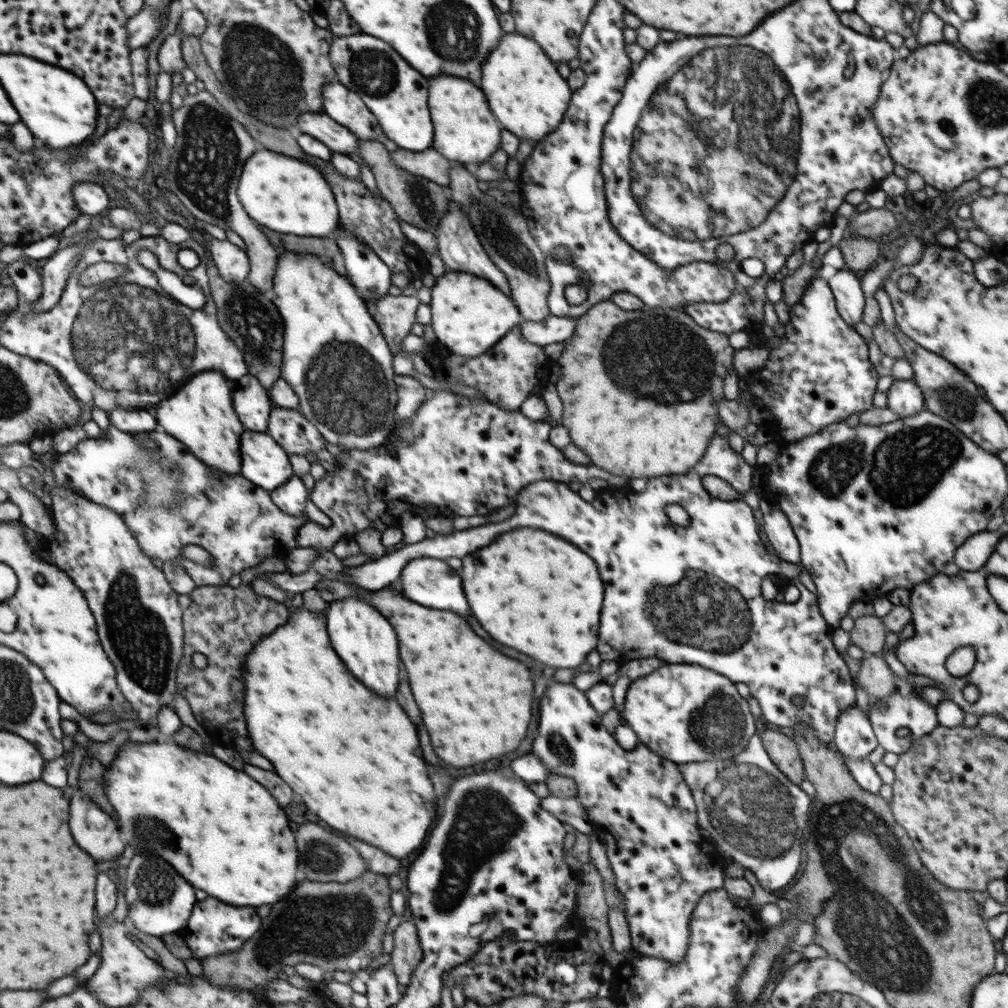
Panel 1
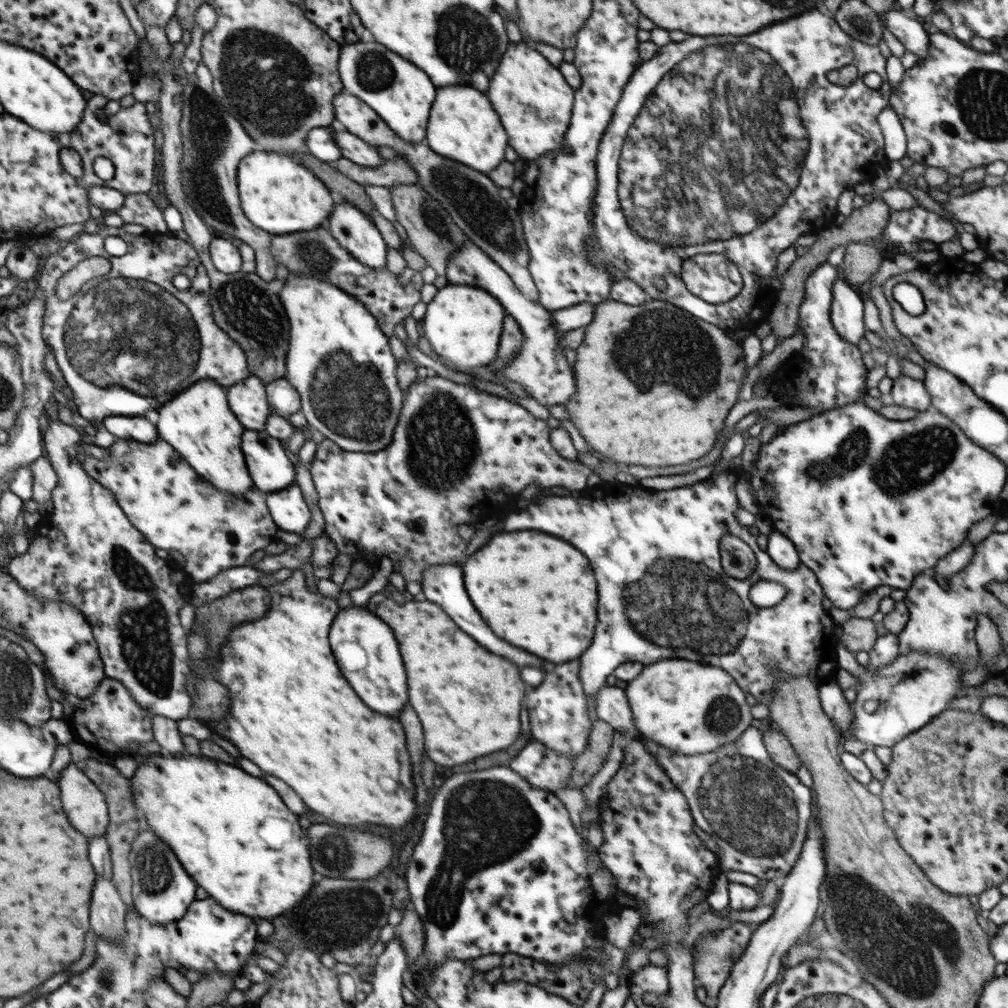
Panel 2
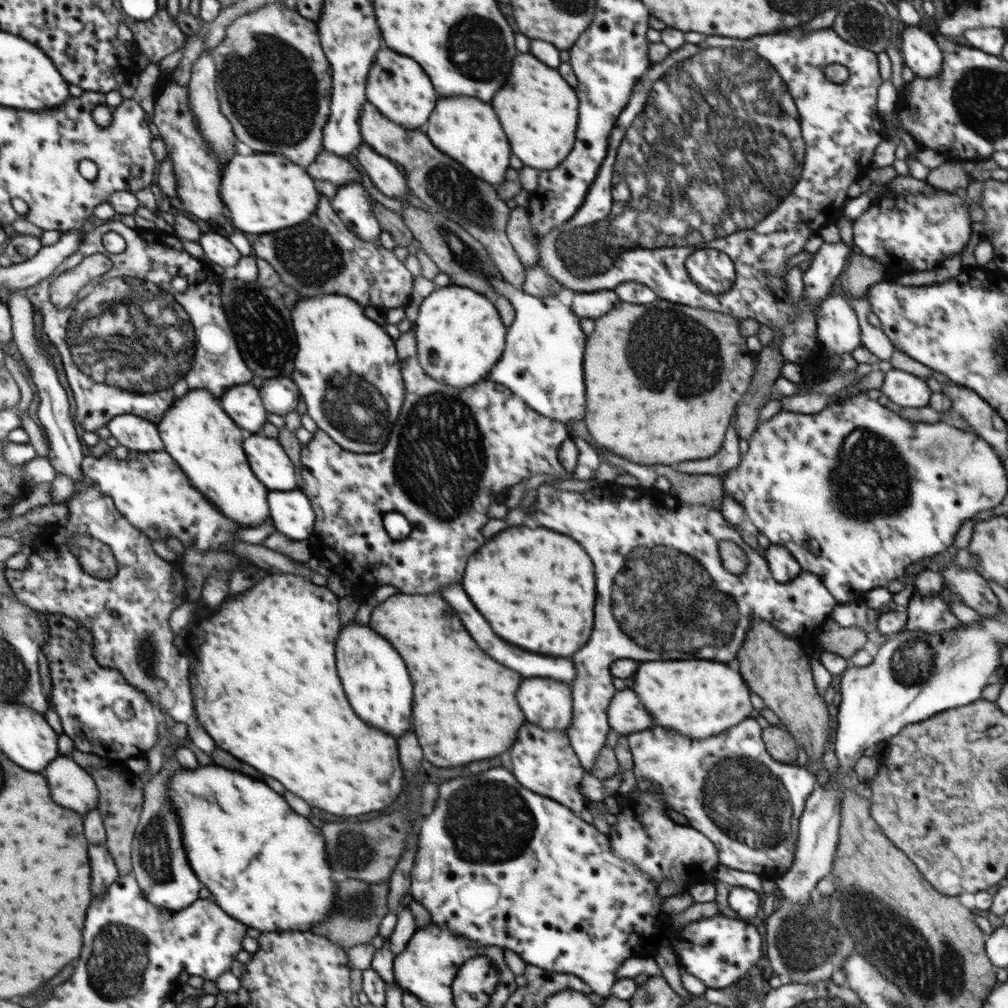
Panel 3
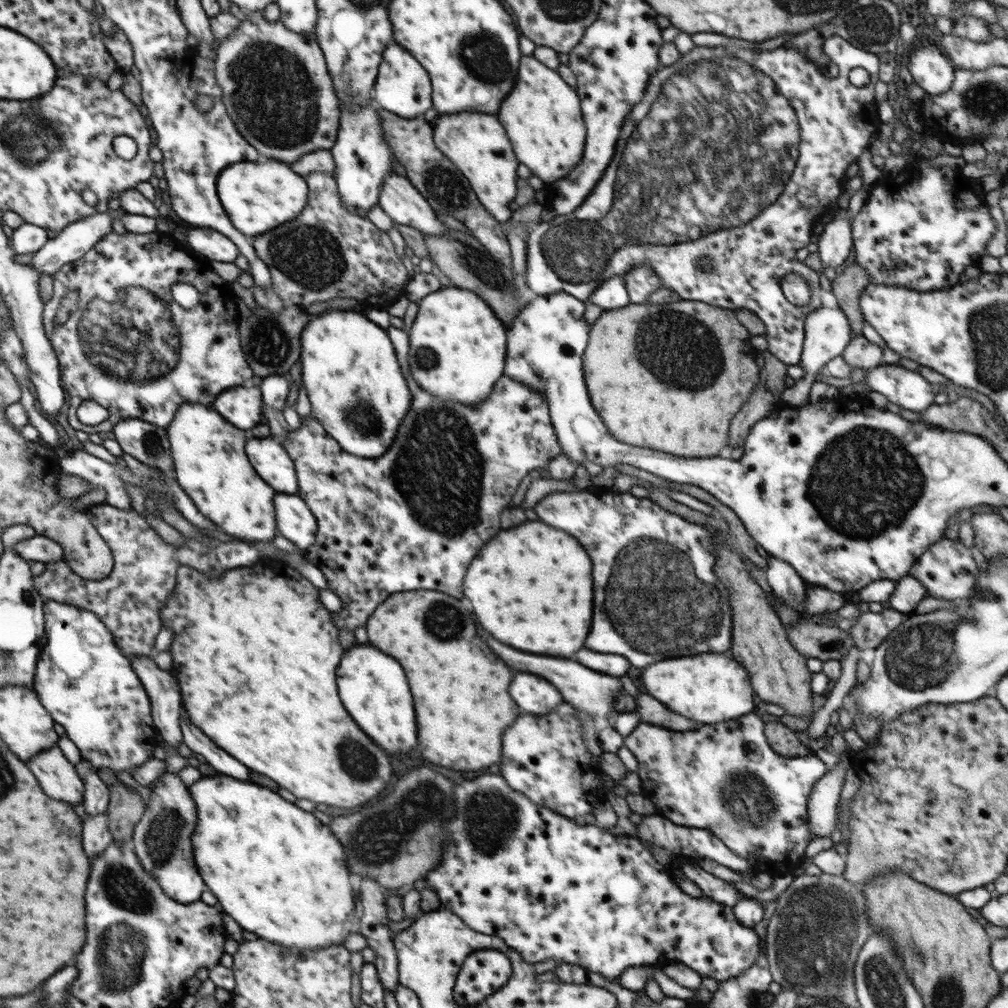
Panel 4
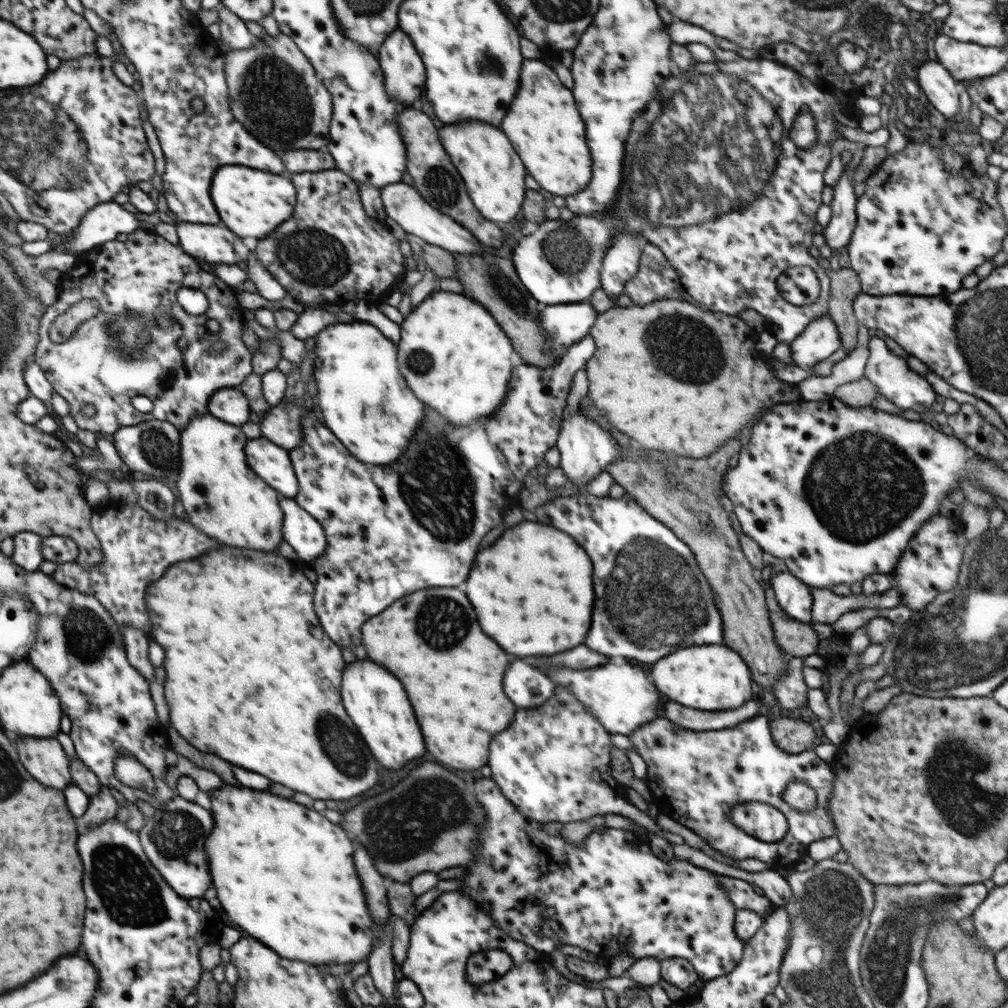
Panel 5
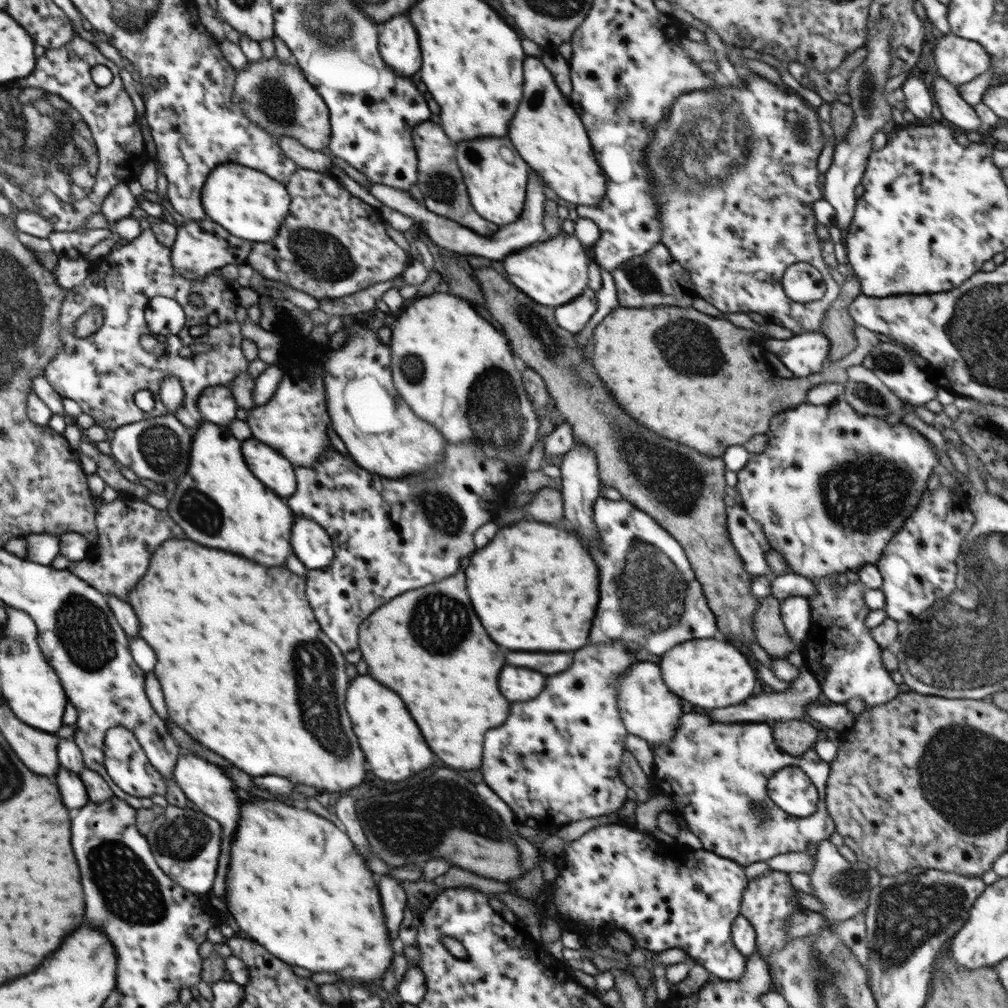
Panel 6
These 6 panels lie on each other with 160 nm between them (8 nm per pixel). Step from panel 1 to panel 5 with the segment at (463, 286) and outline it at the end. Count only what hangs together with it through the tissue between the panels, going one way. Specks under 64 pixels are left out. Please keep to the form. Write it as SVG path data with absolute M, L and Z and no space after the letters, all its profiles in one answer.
M430 293L399 325L398 366L424 406L450 418L454 426L466 426L470 420L498 412L509 388L515 350L496 319L480 304L462 293Z

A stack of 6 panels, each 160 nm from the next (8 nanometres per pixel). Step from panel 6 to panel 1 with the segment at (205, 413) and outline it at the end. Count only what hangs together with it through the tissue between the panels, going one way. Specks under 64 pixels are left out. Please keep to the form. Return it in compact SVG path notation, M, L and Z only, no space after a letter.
M247 374L238 380L238 388L232 394L234 410L242 424L254 432L266 432L270 419L269 391L254 376Z

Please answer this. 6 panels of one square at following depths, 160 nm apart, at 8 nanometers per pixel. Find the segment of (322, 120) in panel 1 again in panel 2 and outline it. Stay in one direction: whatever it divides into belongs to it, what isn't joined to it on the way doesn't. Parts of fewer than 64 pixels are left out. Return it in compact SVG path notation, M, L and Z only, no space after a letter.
M342 128L335 132L335 143L342 156L356 164L375 167L385 161L372 145Z

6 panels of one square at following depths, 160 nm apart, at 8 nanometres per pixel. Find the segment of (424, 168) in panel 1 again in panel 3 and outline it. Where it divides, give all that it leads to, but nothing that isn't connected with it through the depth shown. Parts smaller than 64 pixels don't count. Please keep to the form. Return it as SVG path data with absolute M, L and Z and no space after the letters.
M322 150L314 162L306 168L312 178L330 180L334 185L348 184L351 180L362 178L362 172L347 158L336 156L327 150Z

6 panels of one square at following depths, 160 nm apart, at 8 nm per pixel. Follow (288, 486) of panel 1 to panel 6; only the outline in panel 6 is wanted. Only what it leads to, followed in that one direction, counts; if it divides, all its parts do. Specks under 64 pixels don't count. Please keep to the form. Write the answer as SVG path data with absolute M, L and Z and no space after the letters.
M304 516L296 517L290 544L306 569L324 568L334 558L334 549L330 536L317 522Z

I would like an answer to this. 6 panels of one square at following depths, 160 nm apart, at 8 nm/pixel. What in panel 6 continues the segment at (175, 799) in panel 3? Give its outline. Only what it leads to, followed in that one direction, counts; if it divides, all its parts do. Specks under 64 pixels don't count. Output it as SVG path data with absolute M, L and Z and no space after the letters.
M262 800L262 802L244 802L242 810L240 810L240 824L236 828L234 840L232 840L232 850L230 850L230 862L226 875L226 901L228 901L228 915L234 917L238 926L244 932L247 932L251 938L260 944L267 952L270 952L276 959L284 960L292 966L300 966L300 968L308 968L310 972L334 972L342 978L356 978L365 985L375 989L372 980L382 980L382 976L390 964L392 964L392 944L394 948L398 948L398 942L390 942L386 924L384 924L384 916L382 916L382 904L380 904L379 889L374 882L374 873L366 868L367 862L364 857L356 852L352 840L338 828L332 824L332 821L318 816L314 811L308 812L294 808L294 806L286 806L282 802L274 802L274 800Z

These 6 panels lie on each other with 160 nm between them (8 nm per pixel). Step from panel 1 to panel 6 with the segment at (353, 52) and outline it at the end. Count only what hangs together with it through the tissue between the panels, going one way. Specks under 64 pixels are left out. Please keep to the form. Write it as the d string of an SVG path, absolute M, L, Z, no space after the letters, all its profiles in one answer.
M397 14L379 30L380 55L398 76L412 77L421 70L419 36L406 14Z

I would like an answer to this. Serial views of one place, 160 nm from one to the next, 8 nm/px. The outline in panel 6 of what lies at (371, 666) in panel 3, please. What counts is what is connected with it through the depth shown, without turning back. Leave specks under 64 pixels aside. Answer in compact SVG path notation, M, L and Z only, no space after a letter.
M360 674L350 682L345 707L354 734L362 744L360 748L364 750L366 762L378 778L386 782L400 782L402 778L426 770L434 762L434 754L424 742L414 718L406 712L402 698L398 698L398 694L384 684L378 684L378 680L372 680L372 676Z

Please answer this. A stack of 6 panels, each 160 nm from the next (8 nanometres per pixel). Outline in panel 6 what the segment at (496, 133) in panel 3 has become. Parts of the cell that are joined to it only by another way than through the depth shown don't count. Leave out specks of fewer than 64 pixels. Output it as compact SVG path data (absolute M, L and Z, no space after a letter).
M506 137L461 140L455 145L455 157L475 211L486 220L505 227L518 220L526 201L530 168Z

